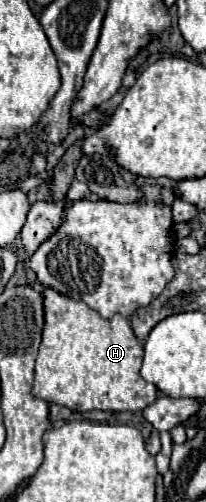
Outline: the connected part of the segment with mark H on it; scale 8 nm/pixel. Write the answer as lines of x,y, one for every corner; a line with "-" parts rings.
39,288
39,290
43,292
43,304
45,304
45,328
35,364
33,396
53,404
67,406
77,412
87,412
87,410
143,412
145,406
149,406
149,402
157,400
157,386
145,382
139,374
143,360
143,344
133,334
129,318
115,314
111,320
105,320
95,310
89,310
85,302
73,302
51,288

